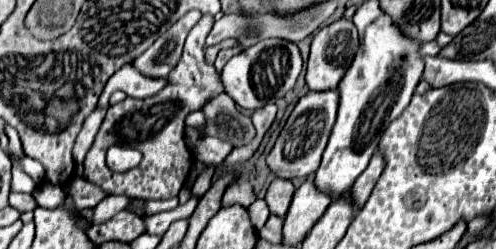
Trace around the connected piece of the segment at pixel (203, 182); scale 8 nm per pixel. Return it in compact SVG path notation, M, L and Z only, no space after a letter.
M209 166L205 172L202 172L198 177L197 180L194 182L191 192L192 195L195 197L201 197L203 196L203 194L205 194L208 189L211 186L211 182L213 174L215 171L215 167L214 166Z

